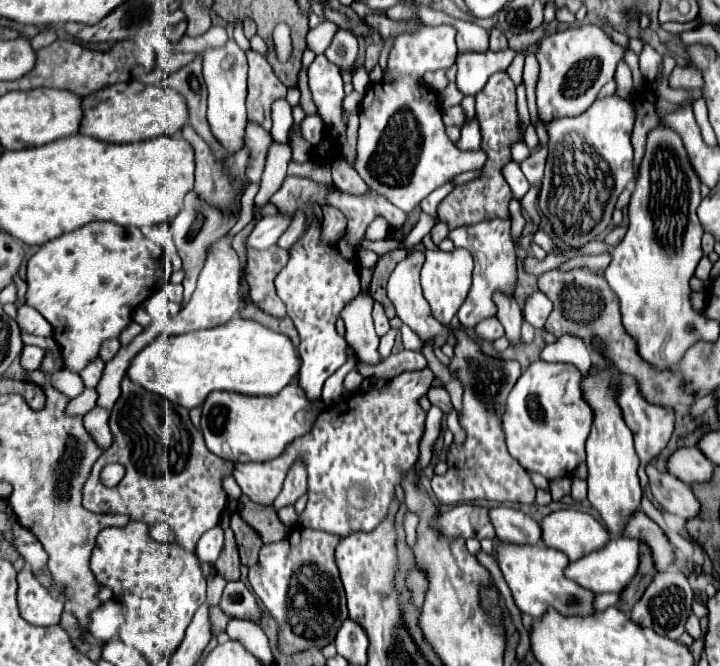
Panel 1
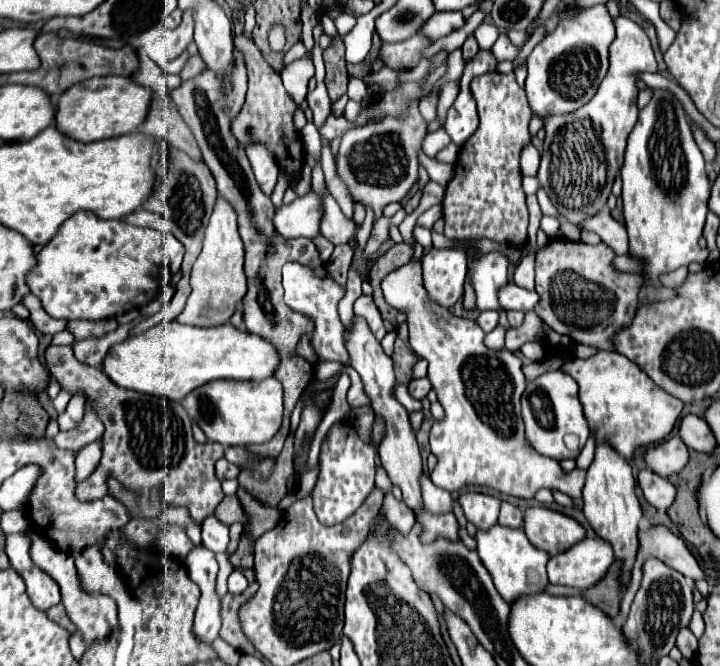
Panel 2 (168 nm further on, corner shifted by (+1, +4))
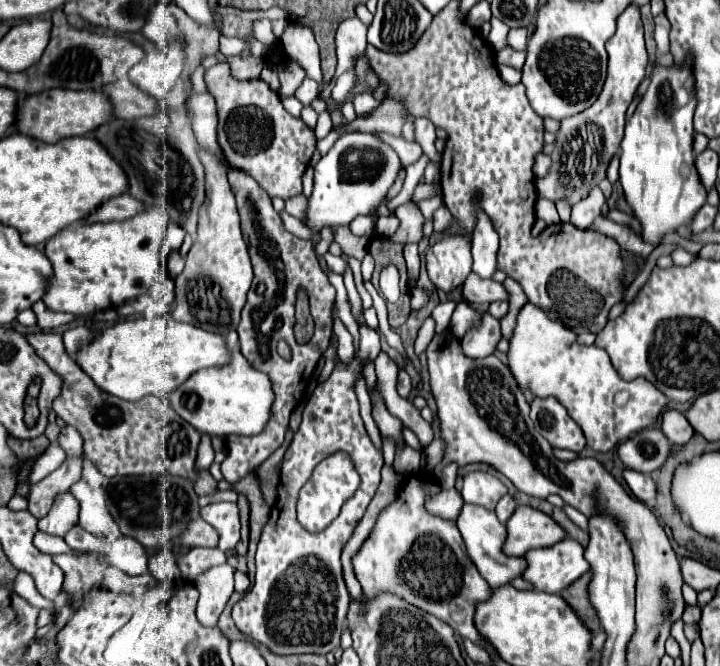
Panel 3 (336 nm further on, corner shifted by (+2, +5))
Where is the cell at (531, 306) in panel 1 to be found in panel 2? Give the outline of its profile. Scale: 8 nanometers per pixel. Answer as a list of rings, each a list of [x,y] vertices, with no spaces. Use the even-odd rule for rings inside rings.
[[[509,283],[507,287],[503,287],[499,291],[499,303],[501,303],[501,307],[523,311],[523,313],[535,311],[539,299],[541,297],[537,295],[537,291],[527,291],[527,289],[521,289],[521,287],[513,285],[513,283]]]

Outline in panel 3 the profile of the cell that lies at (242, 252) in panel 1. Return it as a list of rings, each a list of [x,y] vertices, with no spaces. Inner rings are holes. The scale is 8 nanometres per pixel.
[[[235,329],[226,336],[226,346],[230,354],[228,366],[198,370],[196,374],[192,374],[192,378],[188,378],[188,382],[184,382],[184,386],[178,386],[178,390],[166,396],[168,404],[172,404],[172,410],[176,410],[180,418],[190,422],[202,434],[222,438],[228,434],[260,434],[270,418],[270,408],[274,400],[272,382],[268,376],[254,370],[240,354]]]

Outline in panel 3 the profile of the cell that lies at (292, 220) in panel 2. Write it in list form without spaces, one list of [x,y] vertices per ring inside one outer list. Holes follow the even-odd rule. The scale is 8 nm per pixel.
[[[350,132],[336,140],[326,156],[314,166],[314,192],[308,200],[306,224],[320,232],[324,226],[346,226],[356,216],[370,212],[384,200],[400,170],[396,152],[372,134]]]

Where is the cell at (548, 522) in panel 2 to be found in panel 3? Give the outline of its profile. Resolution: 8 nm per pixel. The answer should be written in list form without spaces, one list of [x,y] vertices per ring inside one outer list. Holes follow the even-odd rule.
[[[518,506],[512,518],[506,522],[506,528],[508,528],[508,540],[504,542],[504,552],[508,556],[524,556],[530,548],[546,548],[564,540],[564,530],[548,514],[534,510],[530,506]]]

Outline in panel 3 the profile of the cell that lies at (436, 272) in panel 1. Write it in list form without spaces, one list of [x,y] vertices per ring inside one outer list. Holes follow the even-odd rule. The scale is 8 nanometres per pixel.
[[[444,236],[426,254],[426,268],[432,284],[444,292],[462,286],[472,268],[470,244],[462,236]]]

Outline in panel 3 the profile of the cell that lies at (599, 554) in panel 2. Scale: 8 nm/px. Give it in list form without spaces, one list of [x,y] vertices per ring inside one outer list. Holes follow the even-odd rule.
[[[562,540],[554,546],[528,550],[524,554],[526,568],[522,578],[534,586],[534,590],[558,594],[588,572],[584,560],[584,548],[576,540]]]

